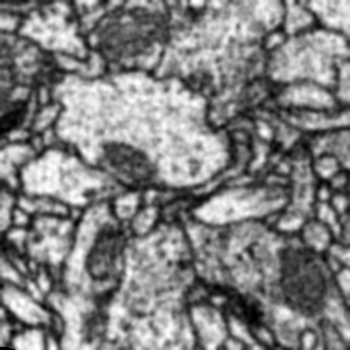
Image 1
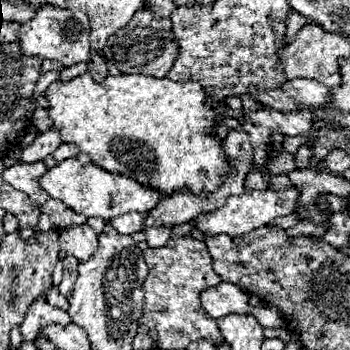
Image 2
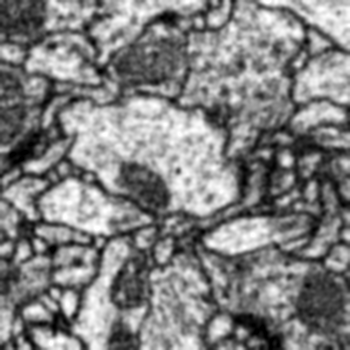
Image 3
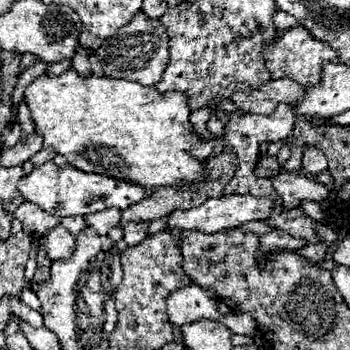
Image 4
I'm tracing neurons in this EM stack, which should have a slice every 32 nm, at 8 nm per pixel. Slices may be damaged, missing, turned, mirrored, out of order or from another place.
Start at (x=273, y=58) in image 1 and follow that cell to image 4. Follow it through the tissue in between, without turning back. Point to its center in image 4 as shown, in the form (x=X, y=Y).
(x=293, y=56)

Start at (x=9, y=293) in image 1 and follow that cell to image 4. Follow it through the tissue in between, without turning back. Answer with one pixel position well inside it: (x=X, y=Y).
(x=45, y=343)

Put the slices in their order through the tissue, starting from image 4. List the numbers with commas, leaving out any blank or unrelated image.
4, 2, 3, 1

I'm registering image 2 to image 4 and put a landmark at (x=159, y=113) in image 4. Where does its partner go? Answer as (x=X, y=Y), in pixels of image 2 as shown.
(x=175, y=99)

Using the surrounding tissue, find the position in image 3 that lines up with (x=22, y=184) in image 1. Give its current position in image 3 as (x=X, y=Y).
(x=38, y=213)

